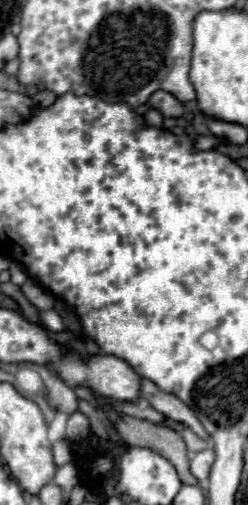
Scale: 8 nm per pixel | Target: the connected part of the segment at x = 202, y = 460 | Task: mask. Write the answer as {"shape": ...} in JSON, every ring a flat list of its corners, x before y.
{"shape":[[207,449,207,451,199,451,199,453,195,455,195,459,191,461,191,475,193,475,195,479,199,479,201,485,207,481,207,477,209,477,209,469,211,469,213,461,215,461,215,453,213,453,211,449]]}

